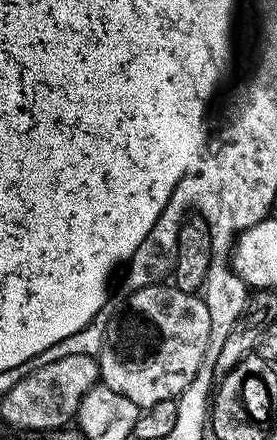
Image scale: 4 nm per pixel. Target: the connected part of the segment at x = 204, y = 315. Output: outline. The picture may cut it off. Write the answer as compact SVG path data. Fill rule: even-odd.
M165 282L150 283L138 291L130 291L130 307L134 310L134 320L130 327L138 331L138 344L134 344L134 335L126 331L126 327L114 317L101 336L100 350L97 352L98 374L101 382L116 393L128 397L140 409L156 405L156 401L177 399L182 390L196 377L200 365L204 361L204 353L210 344L212 333L212 317L208 313L205 298L198 293L184 293L179 287L167 285Z

